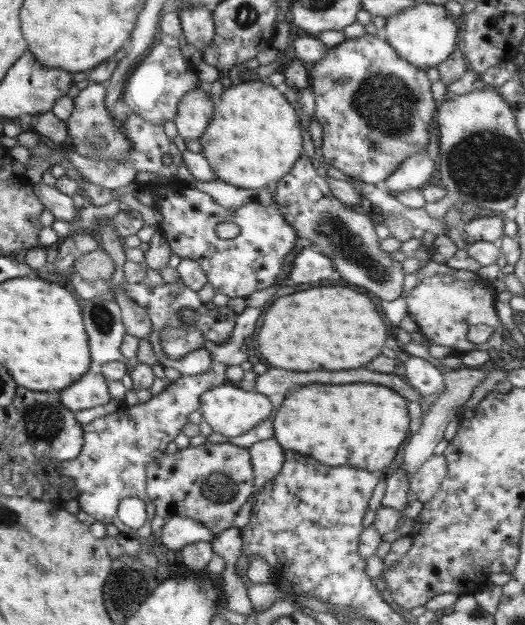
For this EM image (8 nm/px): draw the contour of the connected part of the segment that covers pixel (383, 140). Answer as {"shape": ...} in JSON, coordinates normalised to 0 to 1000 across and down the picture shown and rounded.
{"shape":[[[695,53],[678,62],[657,62],[653,67],[642,70],[642,74],[627,75],[623,86],[608,99],[600,99],[594,106],[589,106],[589,125],[590,138],[596,141],[600,150],[600,179],[598,189],[608,194],[611,205],[615,206],[615,229],[610,234],[608,242],[613,245],[613,256],[623,262],[630,262],[634,269],[650,272],[657,280],[667,285],[680,285],[697,291],[699,294],[728,296],[735,288],[735,283],[745,282],[745,277],[764,264],[764,258],[775,251],[798,245],[806,235],[813,235],[817,230],[817,203],[825,189],[830,186],[830,176],[836,171],[836,163],[825,158],[825,149],[821,147],[821,130],[813,125],[811,114],[794,109],[790,104],[775,99],[770,93],[764,93],[752,78],[737,67],[735,62],[726,64],[716,56]]]}

